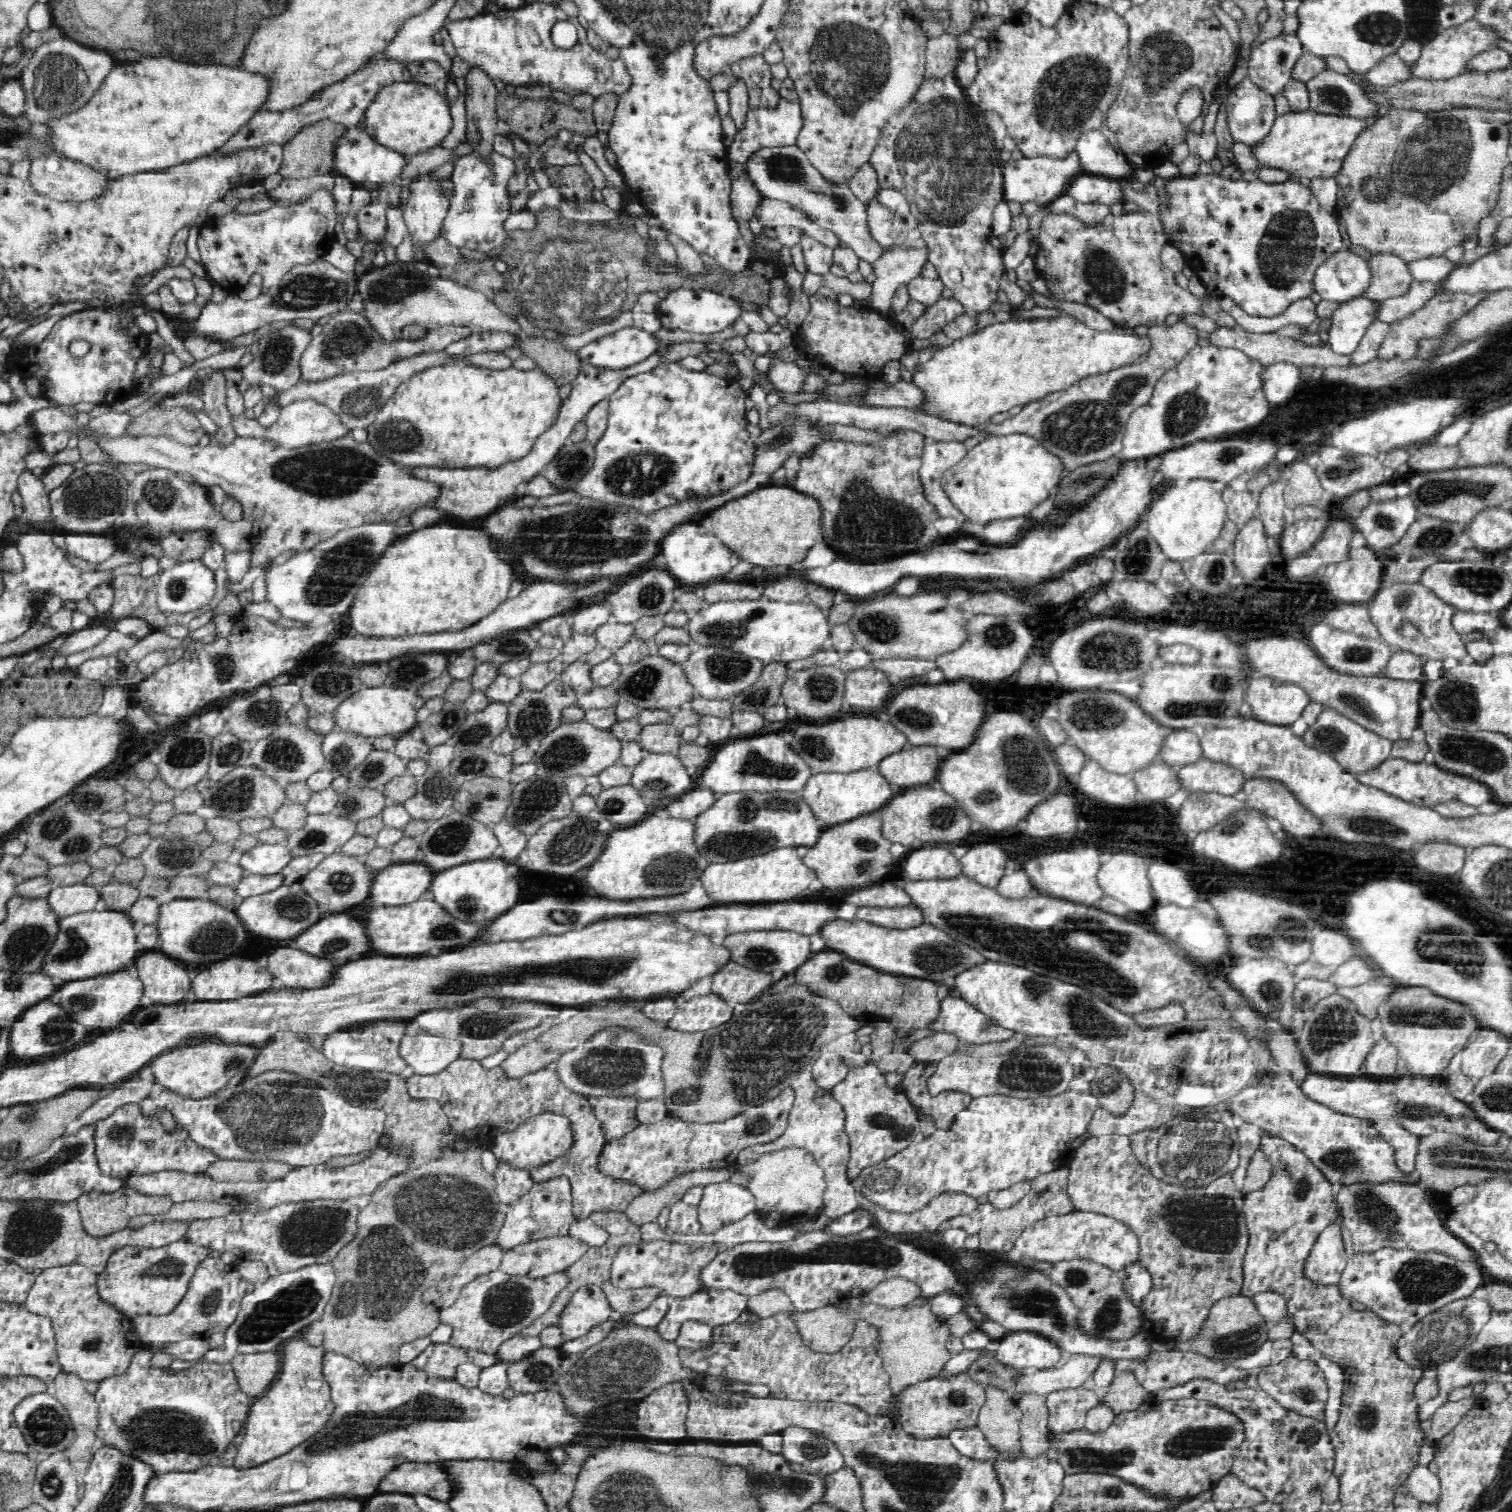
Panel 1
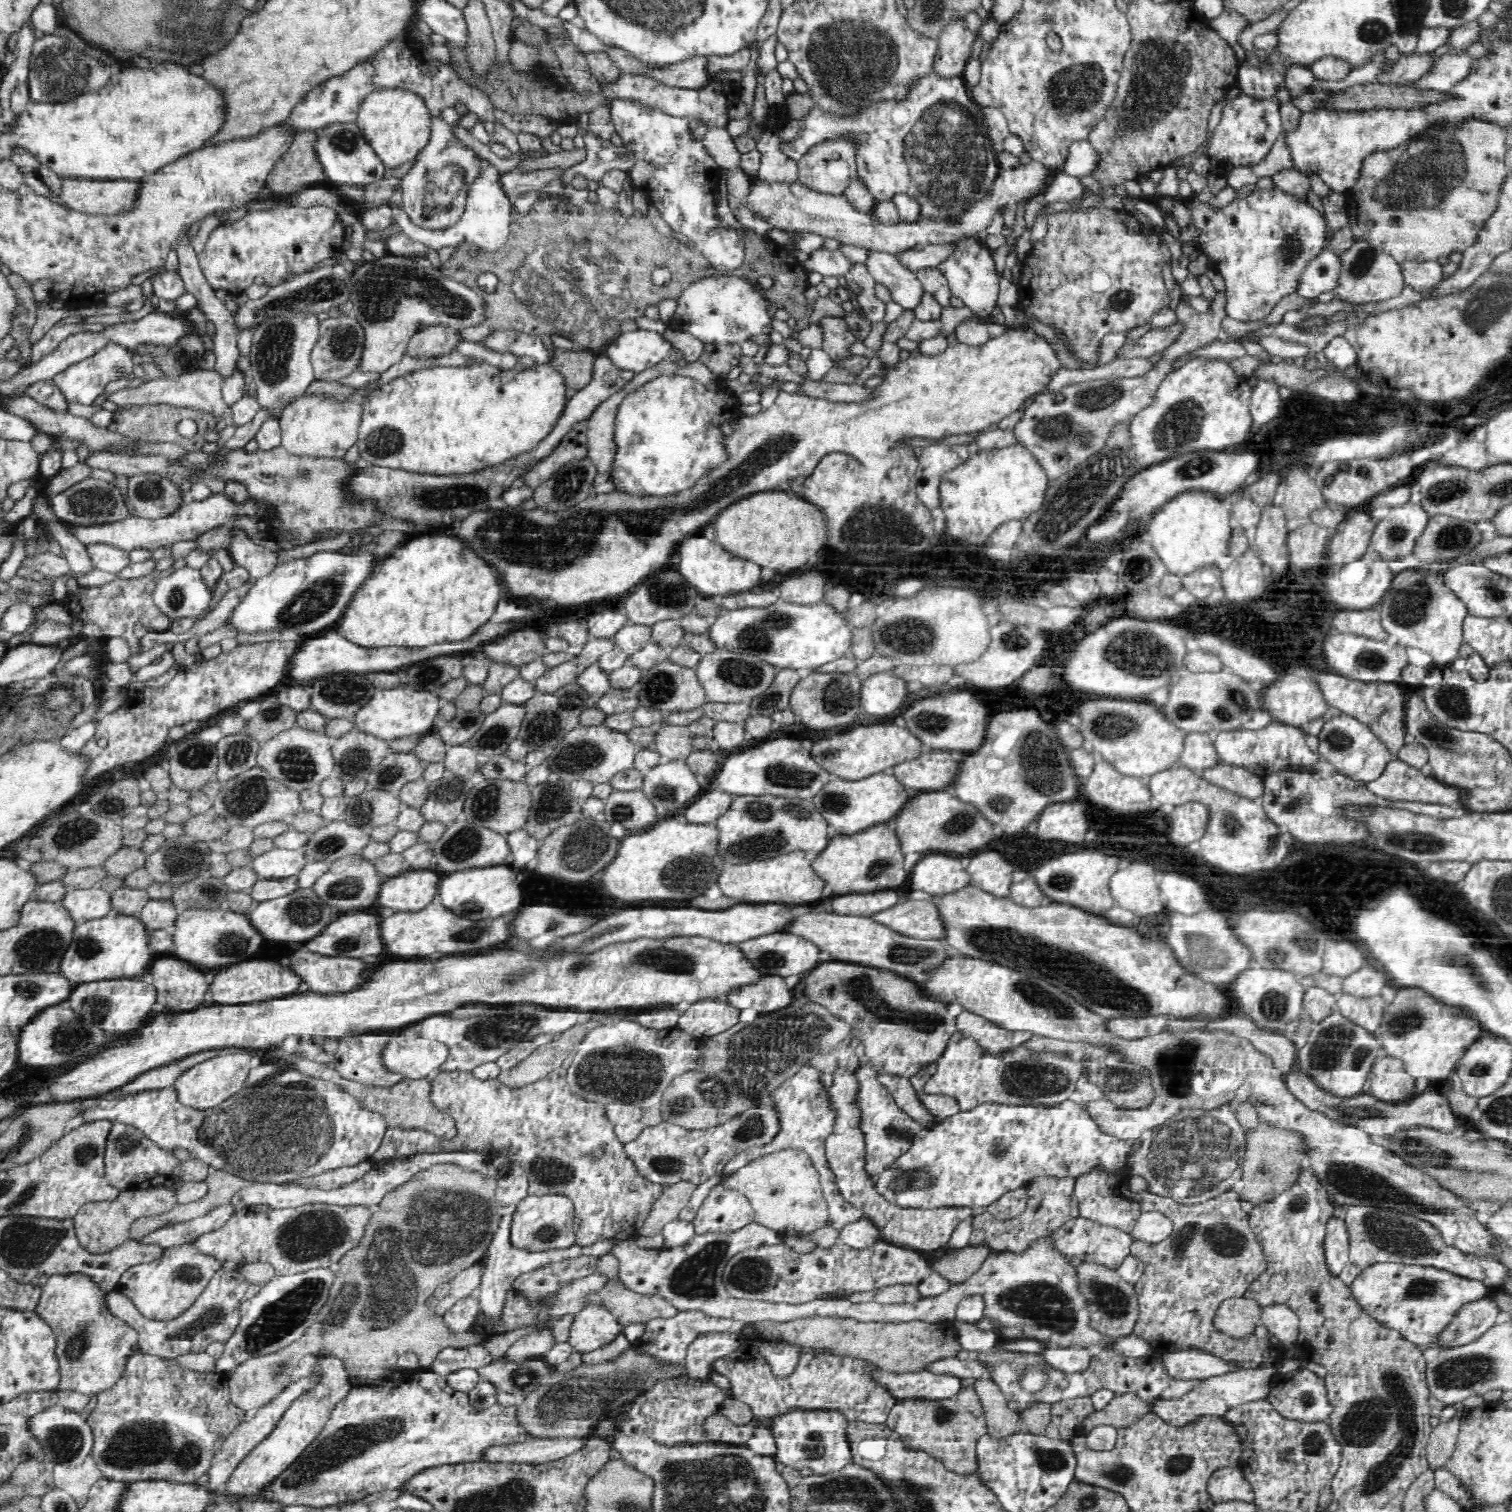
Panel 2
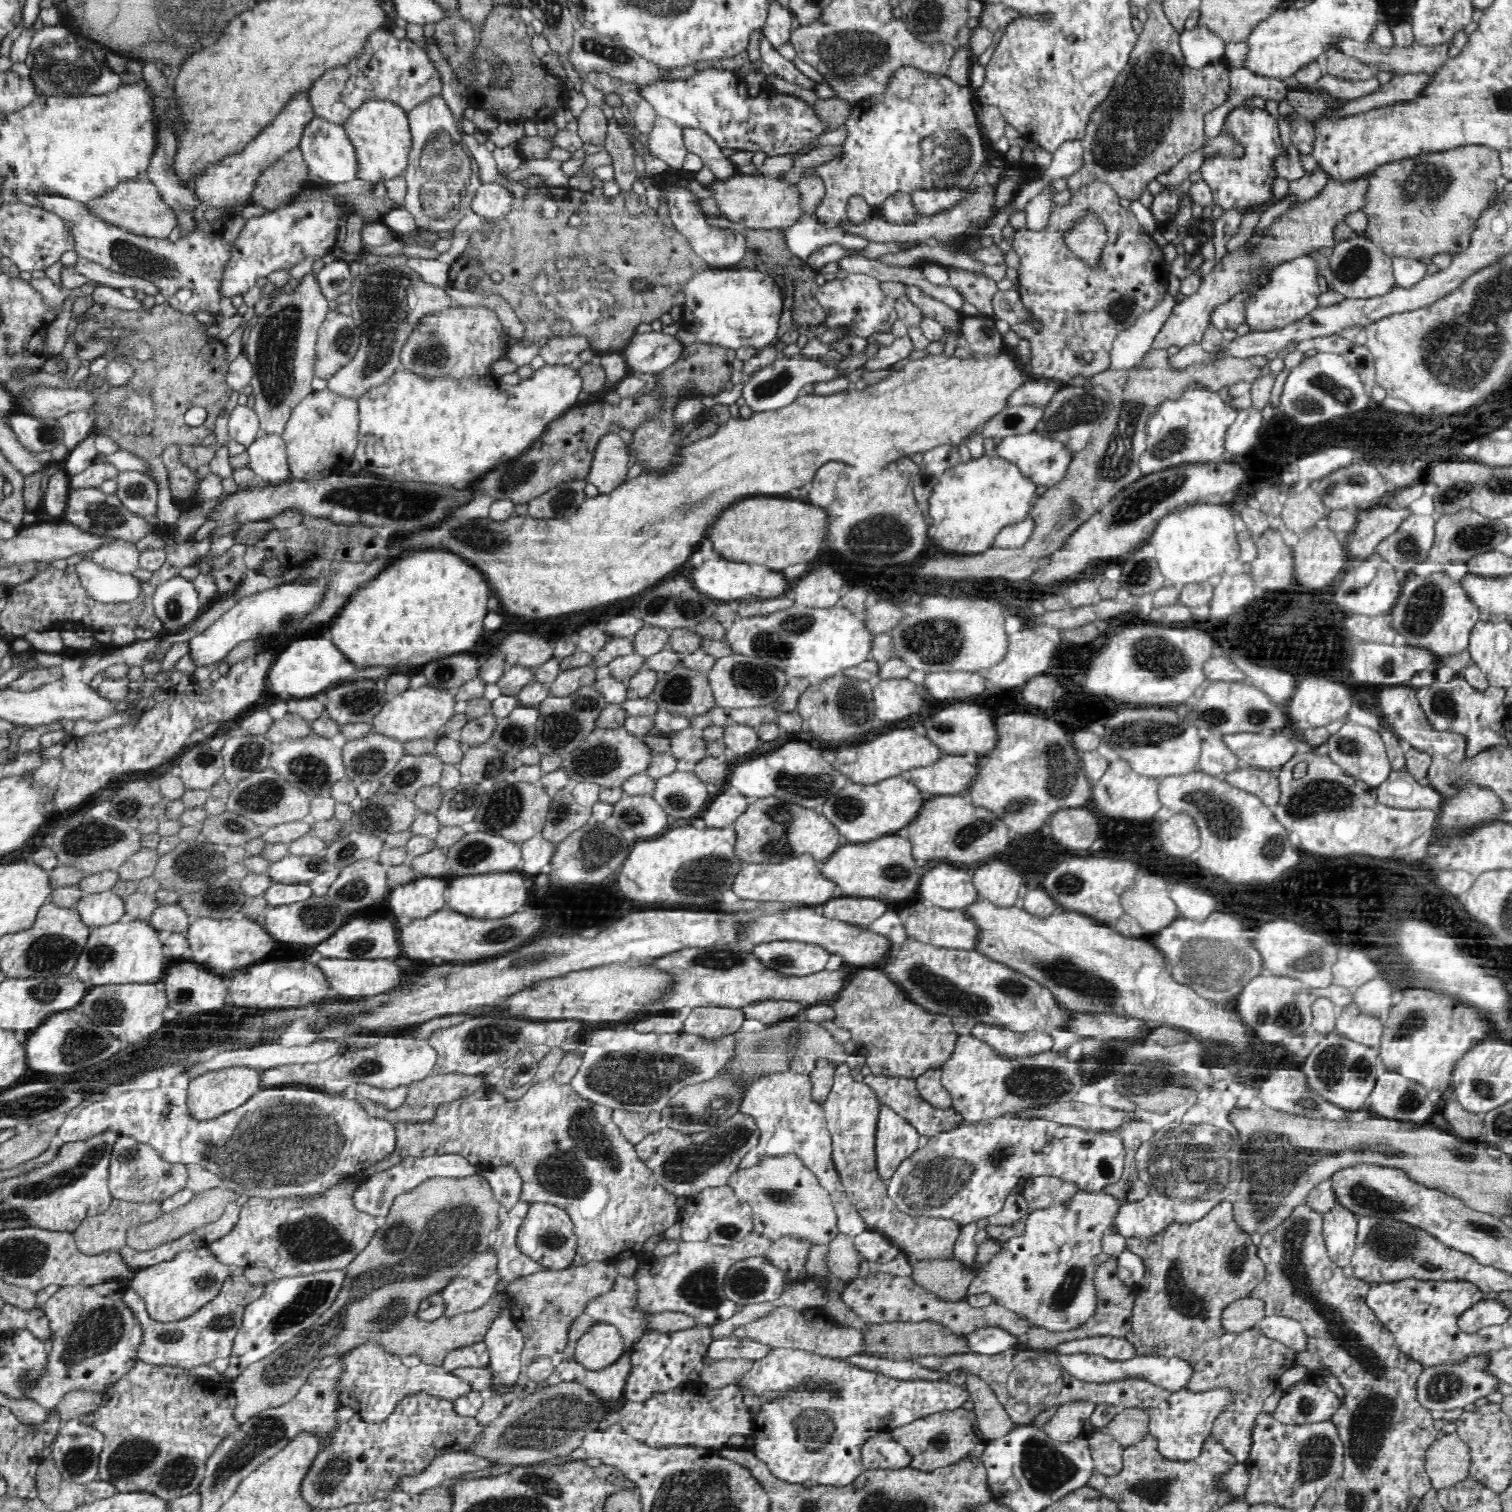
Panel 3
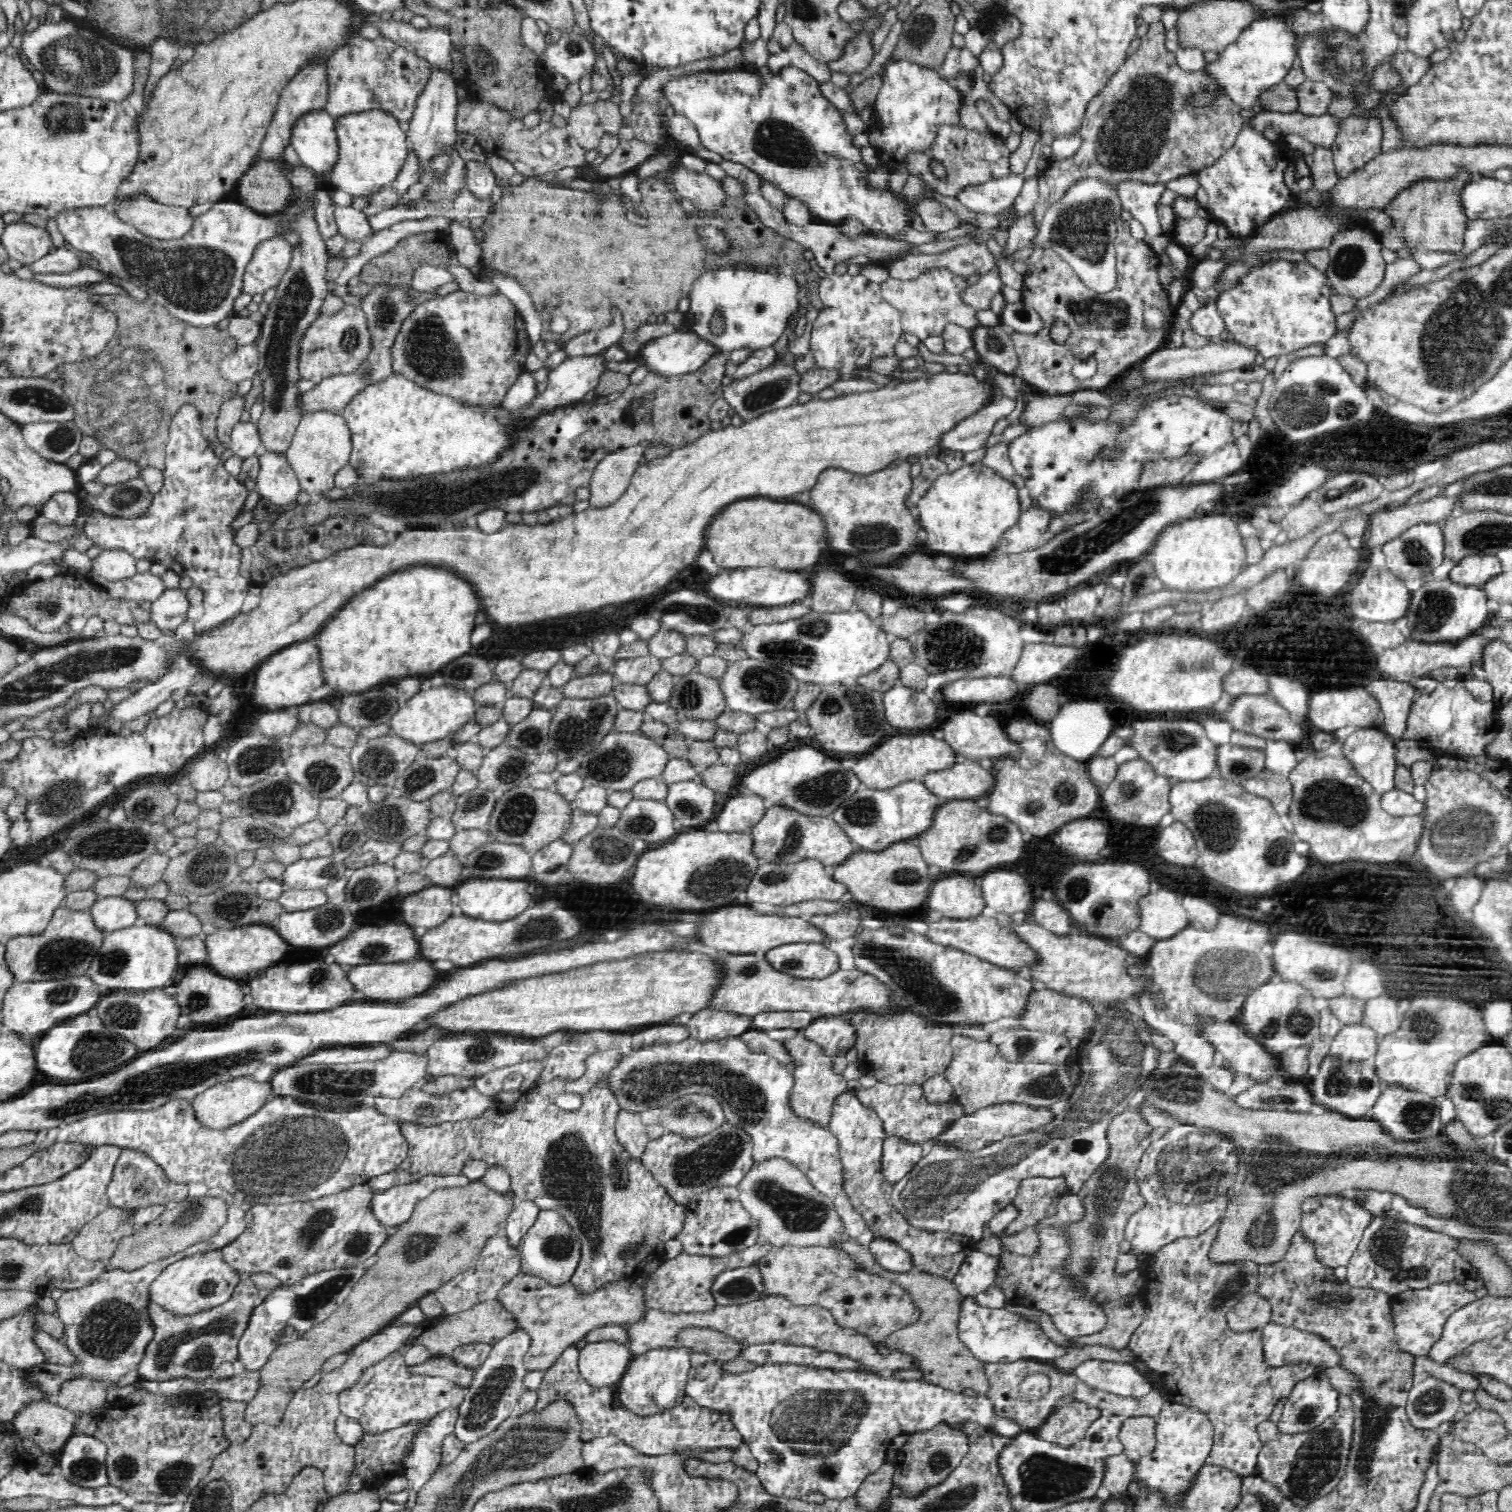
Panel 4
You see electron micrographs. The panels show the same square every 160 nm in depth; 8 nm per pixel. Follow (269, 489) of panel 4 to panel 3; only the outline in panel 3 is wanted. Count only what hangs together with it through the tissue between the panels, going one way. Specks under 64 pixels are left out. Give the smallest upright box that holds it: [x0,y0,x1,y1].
[246,432,291,485]

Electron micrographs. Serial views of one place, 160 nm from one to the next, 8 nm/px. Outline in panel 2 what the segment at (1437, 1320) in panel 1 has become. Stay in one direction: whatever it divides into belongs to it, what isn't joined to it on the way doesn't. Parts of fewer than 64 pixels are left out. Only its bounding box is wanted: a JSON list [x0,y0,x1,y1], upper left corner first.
[1435,1297,1502,1350]

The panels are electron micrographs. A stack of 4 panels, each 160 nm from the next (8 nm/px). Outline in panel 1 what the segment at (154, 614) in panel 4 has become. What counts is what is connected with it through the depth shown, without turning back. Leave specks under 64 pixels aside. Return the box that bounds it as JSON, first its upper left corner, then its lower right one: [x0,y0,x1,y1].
[157,561,218,614]

